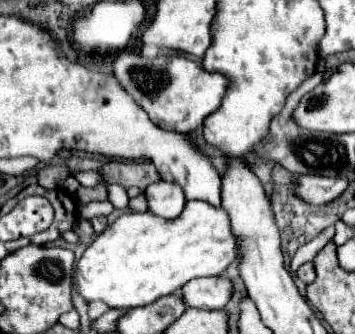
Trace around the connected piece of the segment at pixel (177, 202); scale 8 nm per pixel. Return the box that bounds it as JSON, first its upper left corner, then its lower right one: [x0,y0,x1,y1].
[145,180,185,218]

